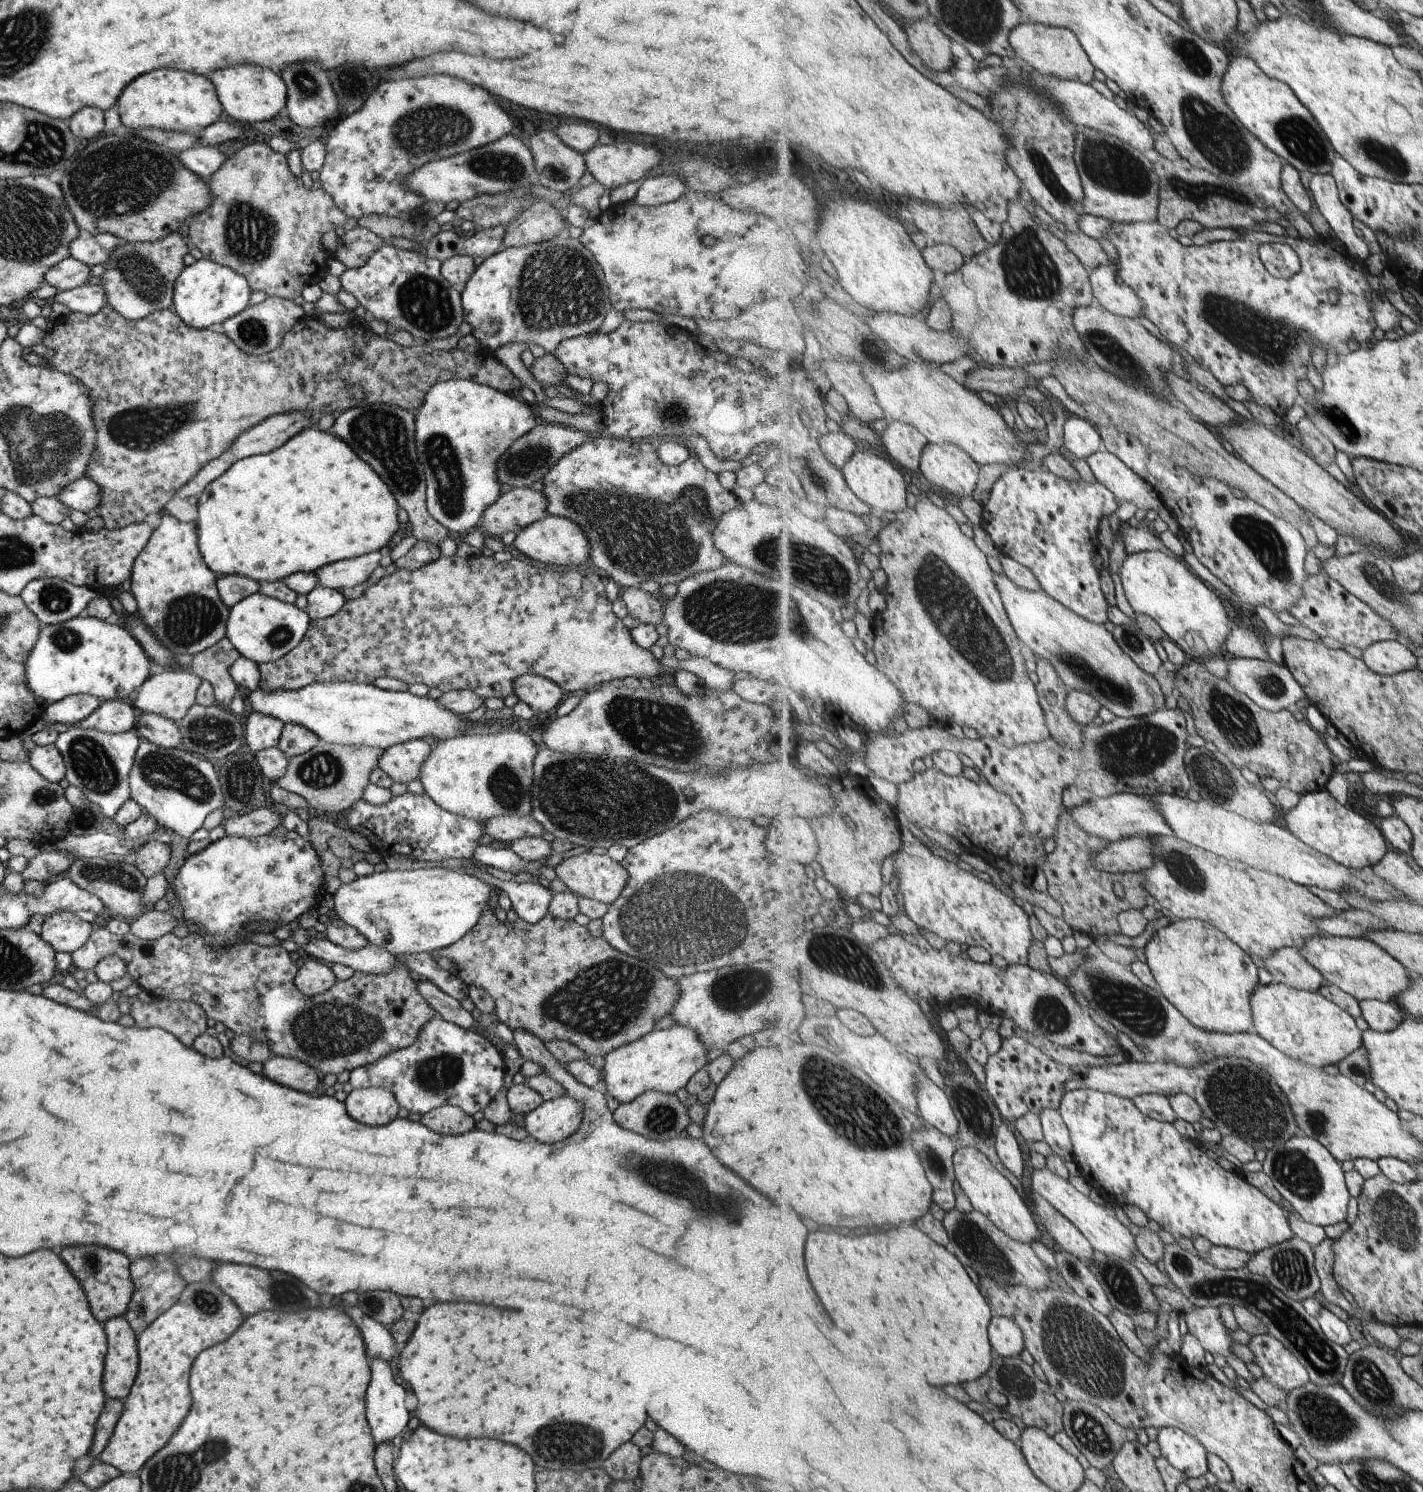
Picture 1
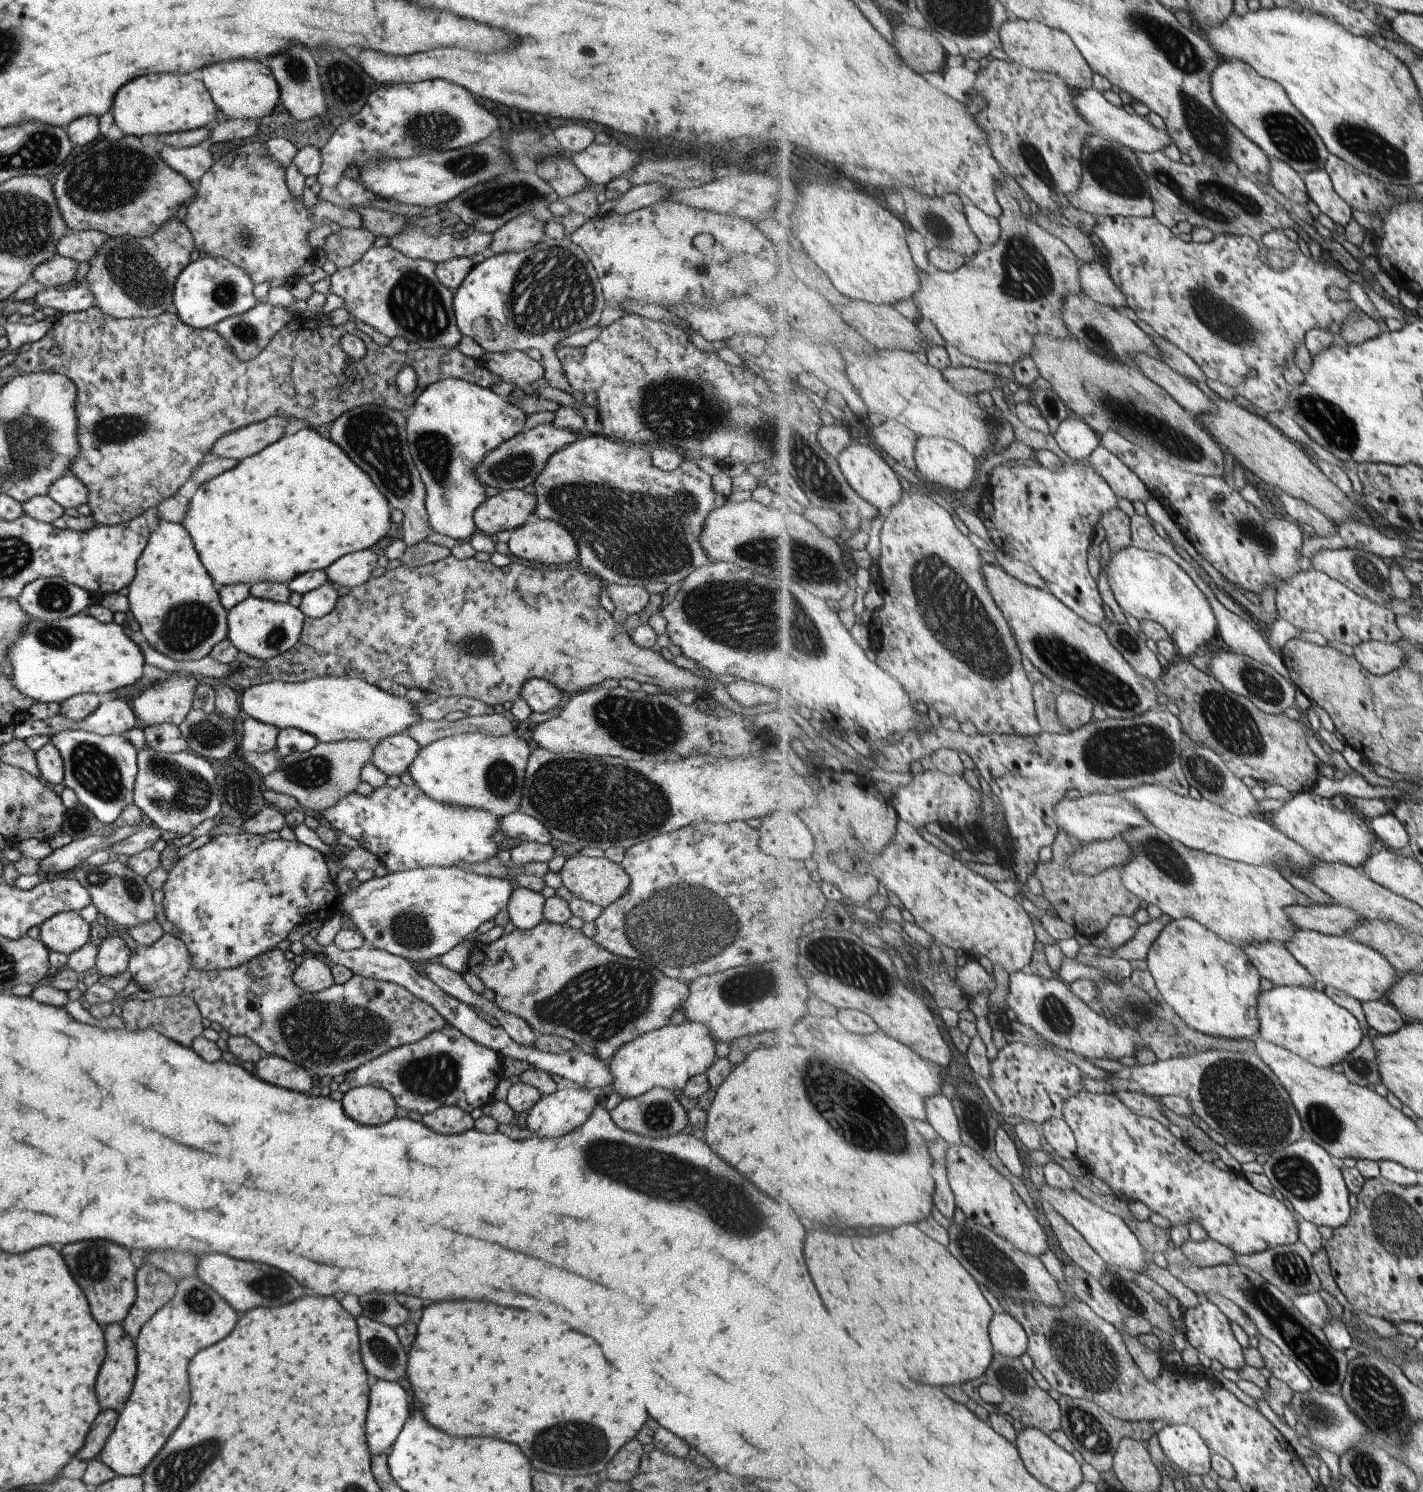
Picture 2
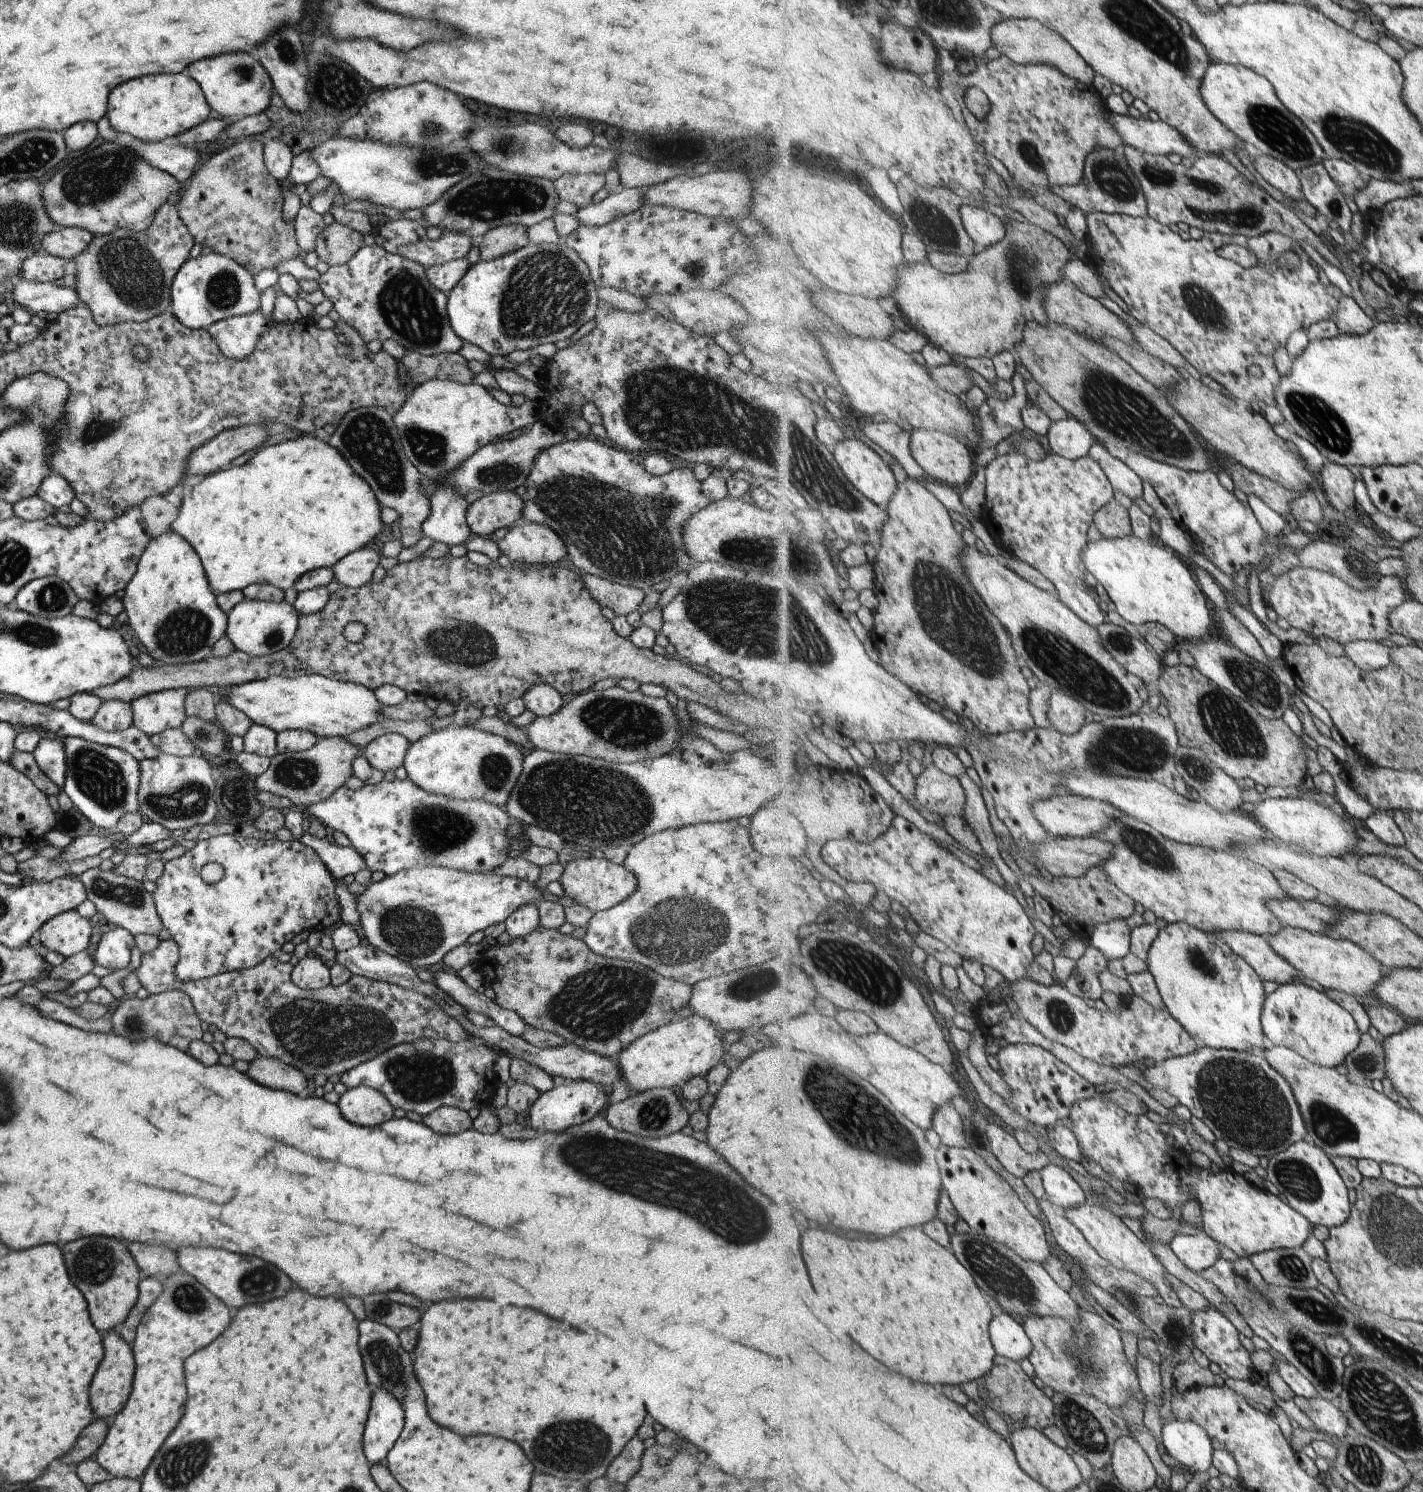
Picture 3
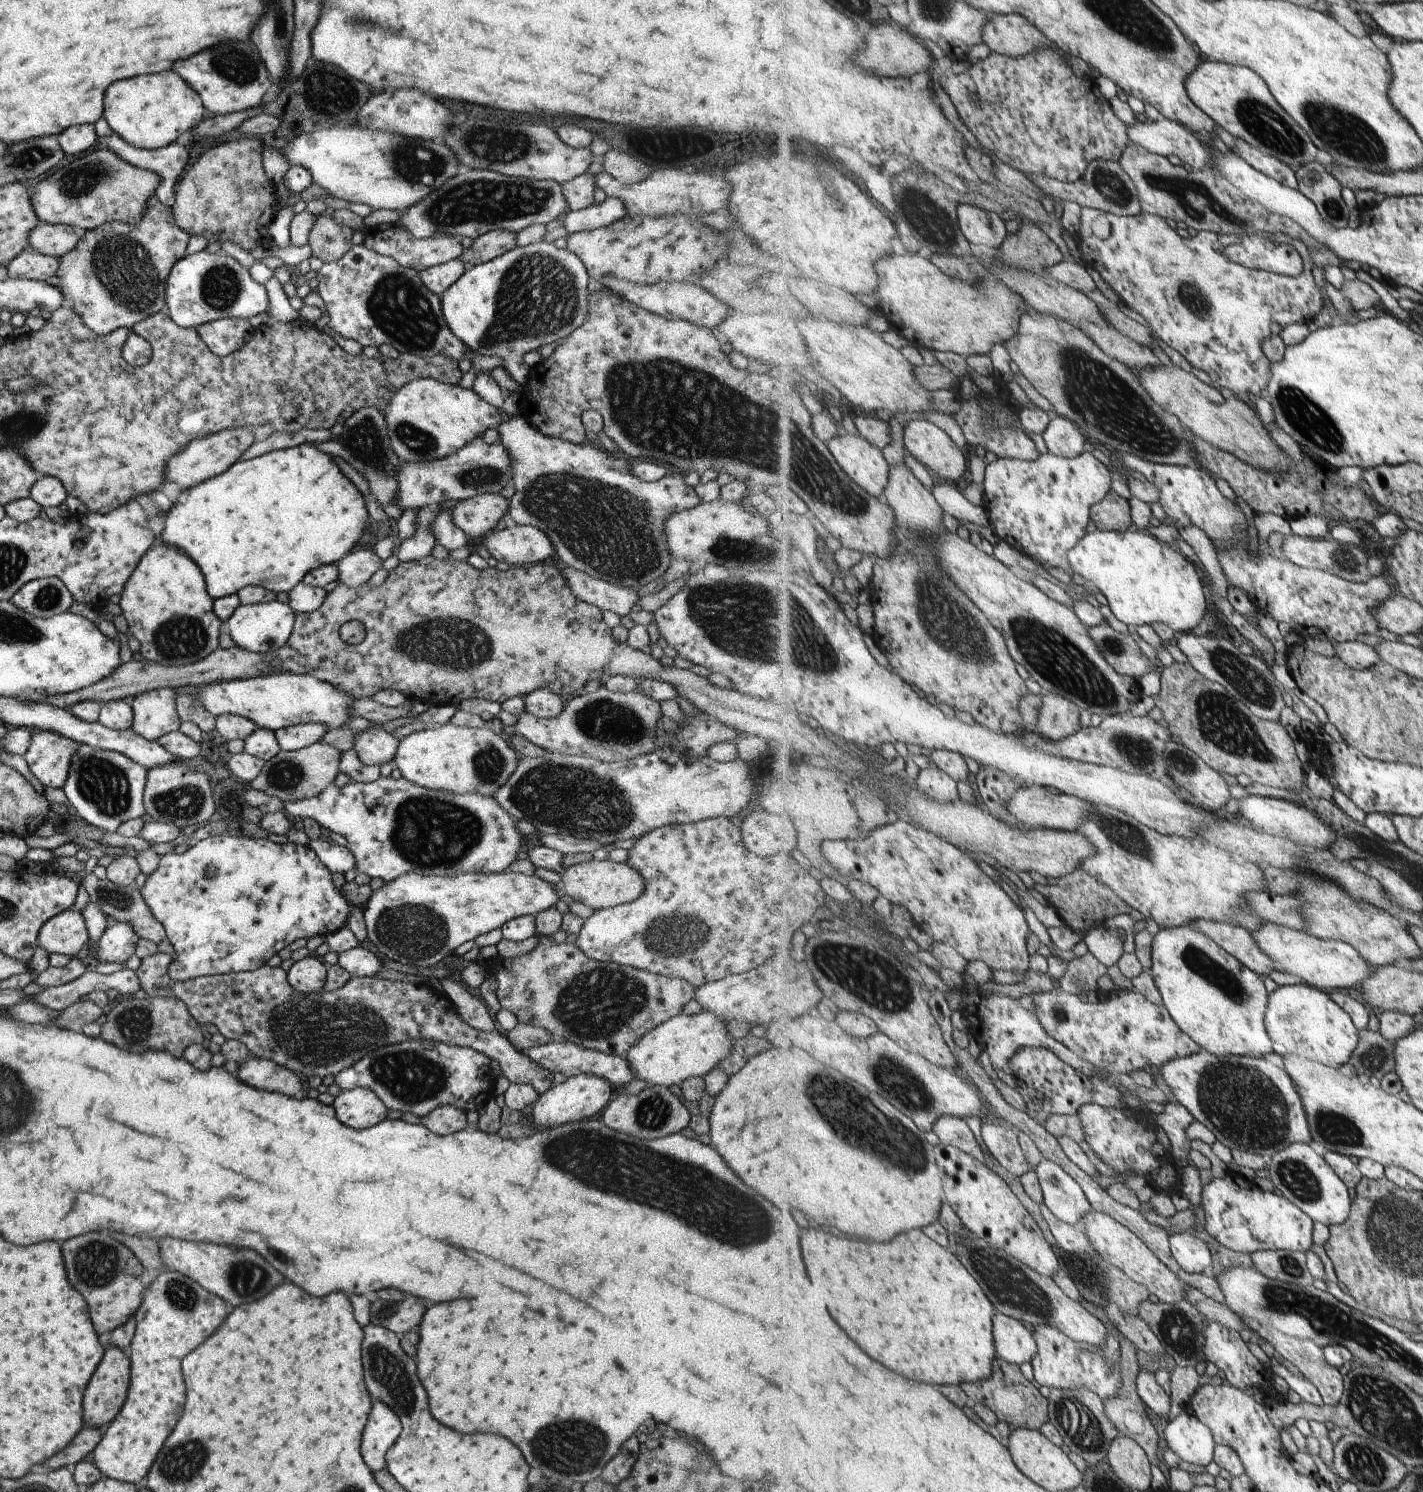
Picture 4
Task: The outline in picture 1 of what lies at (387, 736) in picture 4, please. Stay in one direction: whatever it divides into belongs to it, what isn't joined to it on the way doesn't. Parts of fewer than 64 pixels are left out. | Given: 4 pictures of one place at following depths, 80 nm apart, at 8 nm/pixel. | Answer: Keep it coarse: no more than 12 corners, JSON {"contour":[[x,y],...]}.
{"contour":[[413,739],[383,751],[378,767],[393,781],[419,777],[432,748]]}

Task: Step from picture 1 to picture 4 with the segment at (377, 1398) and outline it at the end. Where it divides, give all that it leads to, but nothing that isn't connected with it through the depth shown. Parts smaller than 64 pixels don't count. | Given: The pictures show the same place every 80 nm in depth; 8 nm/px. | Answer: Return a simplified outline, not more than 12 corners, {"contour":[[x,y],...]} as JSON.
{"contour":[[379,1401],[361,1436],[361,1458],[371,1472],[401,1429],[399,1417]]}

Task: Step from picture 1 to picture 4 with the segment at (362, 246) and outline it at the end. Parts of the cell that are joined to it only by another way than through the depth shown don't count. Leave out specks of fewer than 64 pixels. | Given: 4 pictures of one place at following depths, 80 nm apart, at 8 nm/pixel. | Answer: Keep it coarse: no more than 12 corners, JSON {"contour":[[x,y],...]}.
{"contour":[[323,214],[309,231],[310,256],[337,262],[353,229]]}

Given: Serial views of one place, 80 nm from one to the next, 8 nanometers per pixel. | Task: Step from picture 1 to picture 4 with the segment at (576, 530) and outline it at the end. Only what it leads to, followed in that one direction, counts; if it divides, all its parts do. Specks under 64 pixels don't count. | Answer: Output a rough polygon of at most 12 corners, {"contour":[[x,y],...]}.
{"contour":[[513,525],[485,534],[495,560],[541,563],[556,554],[545,533]]}

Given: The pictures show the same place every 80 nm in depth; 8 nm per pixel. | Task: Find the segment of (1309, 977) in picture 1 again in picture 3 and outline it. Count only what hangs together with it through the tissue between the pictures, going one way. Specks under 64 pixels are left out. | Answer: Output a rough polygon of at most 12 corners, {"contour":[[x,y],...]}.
{"contour":[[1224,931],[1263,980],[1284,985],[1302,977],[1267,936]]}

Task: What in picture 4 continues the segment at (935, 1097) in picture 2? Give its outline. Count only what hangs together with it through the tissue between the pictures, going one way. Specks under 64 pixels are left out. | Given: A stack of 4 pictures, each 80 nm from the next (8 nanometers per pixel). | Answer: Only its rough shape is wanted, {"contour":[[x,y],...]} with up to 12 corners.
{"contour":[[939,1117],[940,1144],[960,1148],[986,1164],[973,1130],[961,1117]]}

